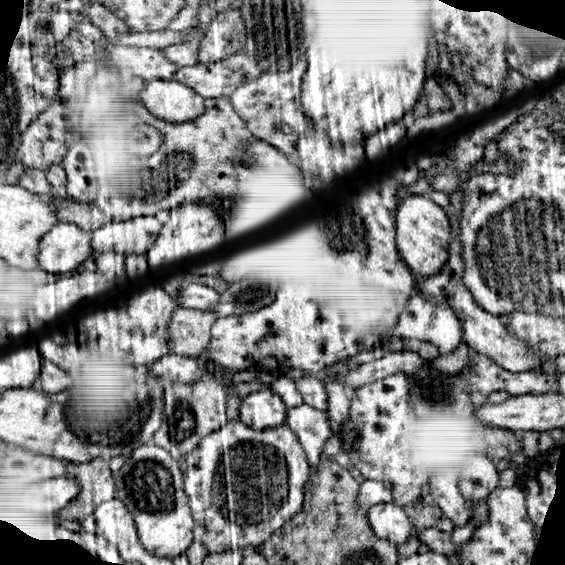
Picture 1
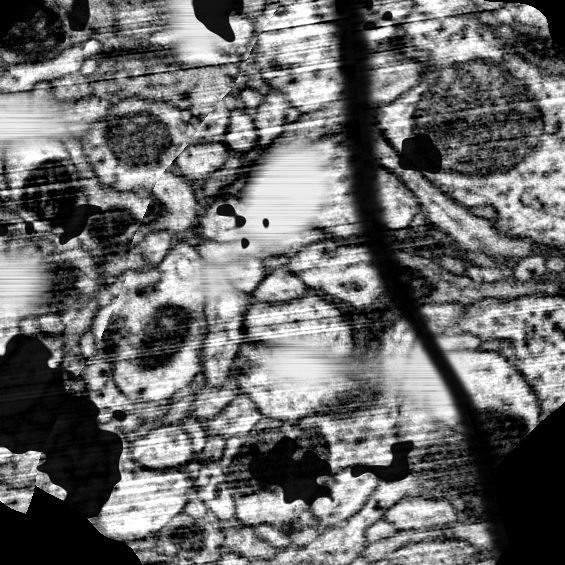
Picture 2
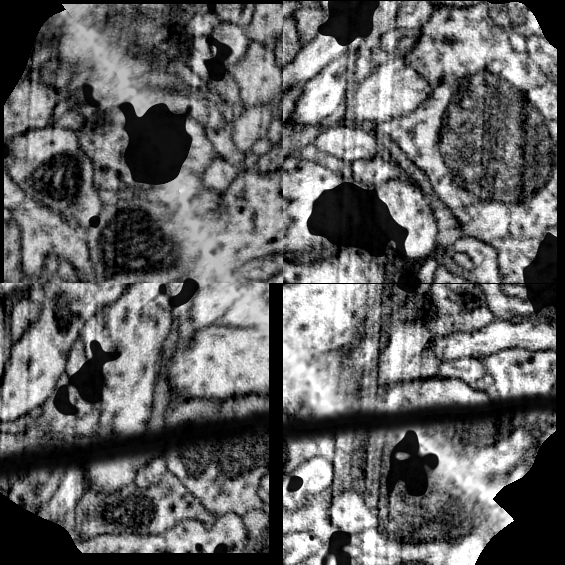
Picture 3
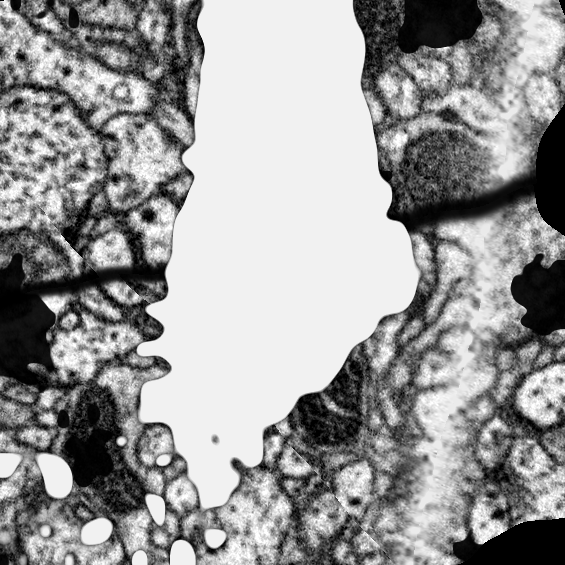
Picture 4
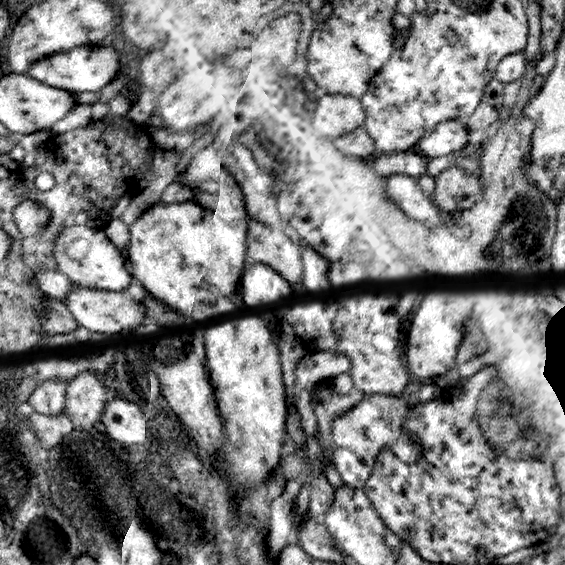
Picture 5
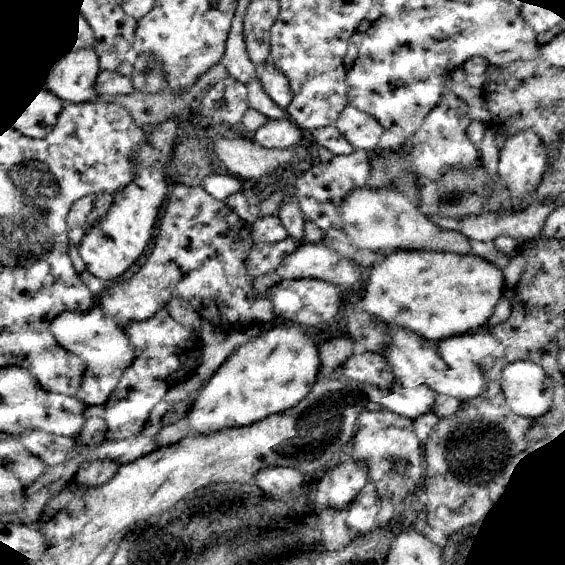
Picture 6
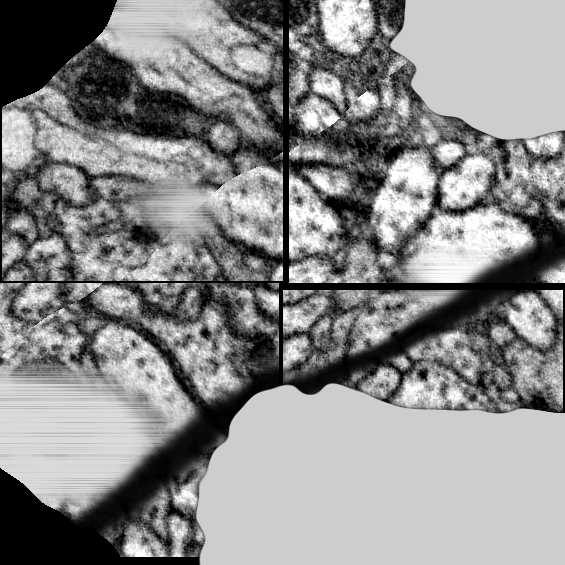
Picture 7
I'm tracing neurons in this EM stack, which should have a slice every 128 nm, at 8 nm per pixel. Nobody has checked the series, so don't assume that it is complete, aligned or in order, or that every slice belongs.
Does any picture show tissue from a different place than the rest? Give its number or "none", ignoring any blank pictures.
none

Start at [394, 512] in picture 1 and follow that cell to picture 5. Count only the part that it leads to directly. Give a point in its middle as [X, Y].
[449, 138]

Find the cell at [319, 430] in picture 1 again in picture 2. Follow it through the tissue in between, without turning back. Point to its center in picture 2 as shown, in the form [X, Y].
[240, 137]

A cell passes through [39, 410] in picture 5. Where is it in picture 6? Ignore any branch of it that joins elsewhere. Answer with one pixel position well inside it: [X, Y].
[360, 515]

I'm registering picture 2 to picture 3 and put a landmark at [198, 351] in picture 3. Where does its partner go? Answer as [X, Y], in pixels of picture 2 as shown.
[240, 316]

